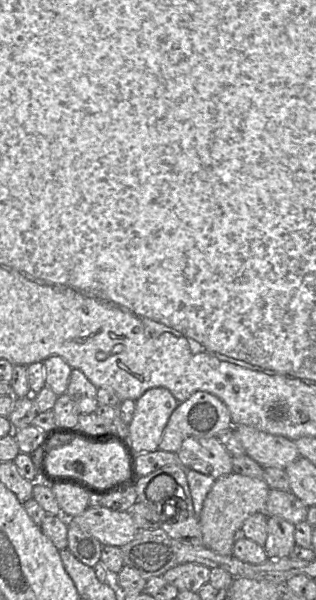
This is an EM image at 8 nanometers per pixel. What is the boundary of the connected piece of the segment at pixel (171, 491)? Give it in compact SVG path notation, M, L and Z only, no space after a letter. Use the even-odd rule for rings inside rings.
M159 475L154 478L147 487L147 497L155 503L168 502L168 510L173 511L173 518L165 522L175 522L187 518L186 513L179 513L181 487L173 477L169 475Z

